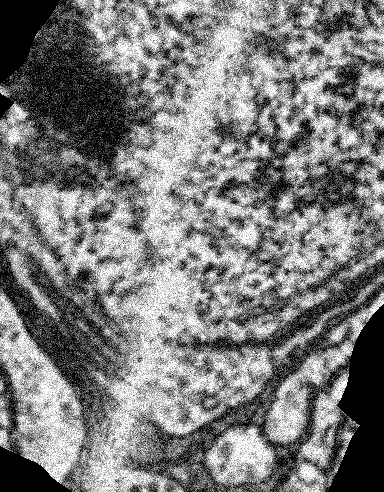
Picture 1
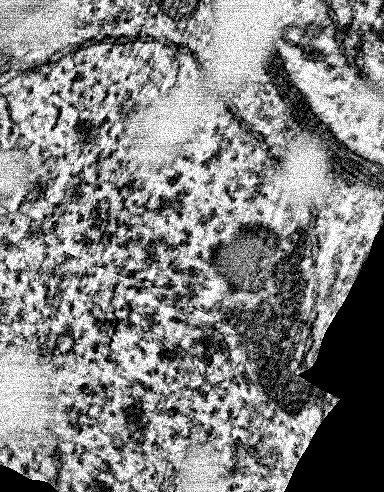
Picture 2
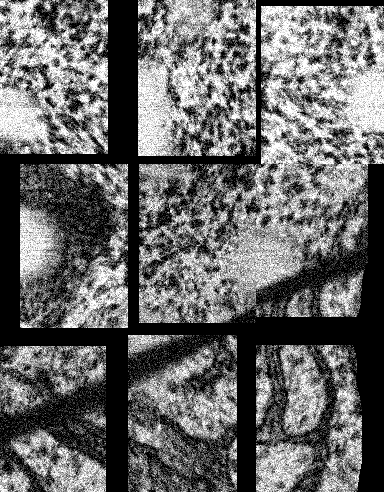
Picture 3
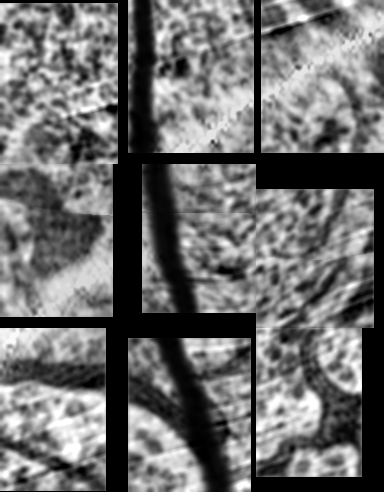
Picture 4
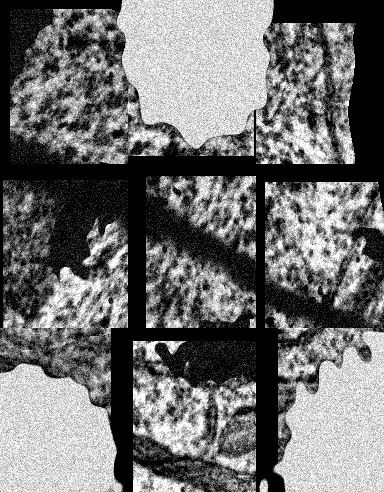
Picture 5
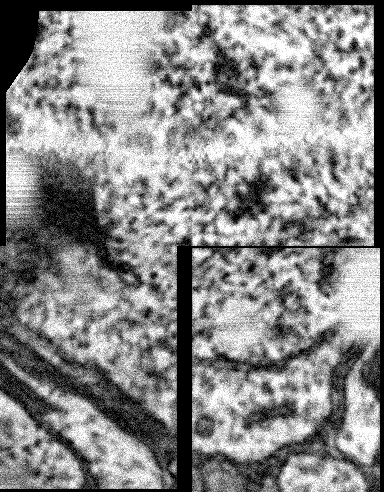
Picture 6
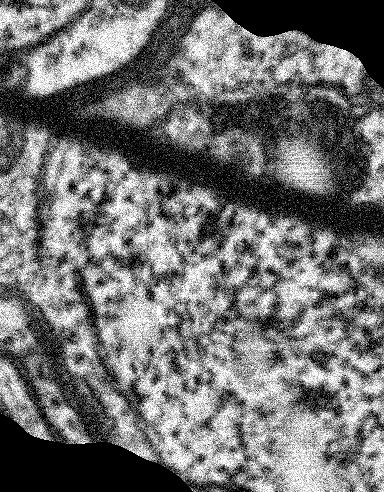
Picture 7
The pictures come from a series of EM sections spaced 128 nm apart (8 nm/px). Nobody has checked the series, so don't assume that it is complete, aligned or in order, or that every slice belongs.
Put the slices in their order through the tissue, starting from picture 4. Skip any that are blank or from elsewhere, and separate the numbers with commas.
4, 2, 7, 5, 3, 6, 1

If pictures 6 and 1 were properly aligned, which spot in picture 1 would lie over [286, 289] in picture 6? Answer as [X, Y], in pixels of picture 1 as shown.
[235, 259]

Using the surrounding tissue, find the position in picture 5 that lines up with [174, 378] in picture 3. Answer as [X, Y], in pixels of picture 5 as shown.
[288, 393]

